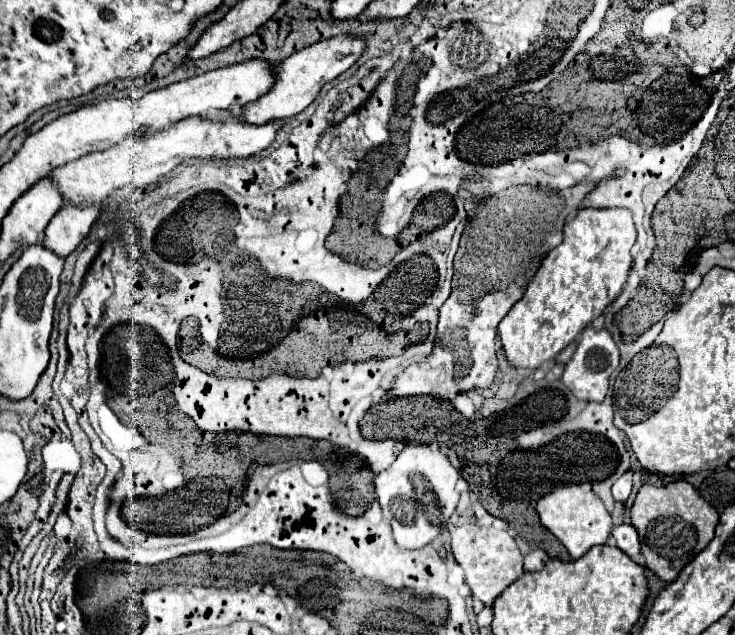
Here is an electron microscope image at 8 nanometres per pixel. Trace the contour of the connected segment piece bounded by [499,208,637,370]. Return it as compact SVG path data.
M583 208L565 224L563 242L553 248L525 296L499 324L507 360L515 368L535 370L569 346L621 292L631 268L631 248L637 230L627 208Z

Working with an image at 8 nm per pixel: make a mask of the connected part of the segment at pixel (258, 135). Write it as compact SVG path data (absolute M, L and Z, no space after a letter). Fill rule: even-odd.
M221 110L215 118L187 118L171 126L169 130L145 134L141 138L127 138L119 146L111 146L103 152L87 154L75 162L69 162L49 174L51 182L57 182L57 190L71 206L89 206L89 202L103 202L113 190L133 184L147 186L157 182L161 176L171 172L187 158L247 158L265 150L281 122L267 122L263 126L249 126L233 116L229 110ZM137 178L137 180L129 180Z

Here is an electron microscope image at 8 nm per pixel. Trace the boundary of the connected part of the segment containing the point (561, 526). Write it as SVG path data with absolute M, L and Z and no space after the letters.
M591 483L569 484L558 487L537 502L537 514L541 524L555 534L573 558L581 558L591 546L605 544L611 534L611 516L603 502L593 494Z

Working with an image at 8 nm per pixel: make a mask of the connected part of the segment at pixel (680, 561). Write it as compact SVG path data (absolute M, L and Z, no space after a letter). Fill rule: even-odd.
M685 480L665 486L643 484L631 506L631 524L639 532L645 566L663 582L673 582L683 566L711 542L717 522L717 510Z

